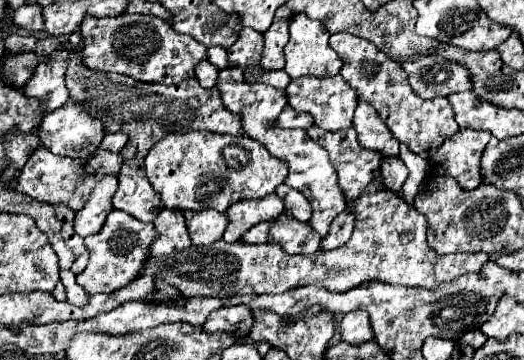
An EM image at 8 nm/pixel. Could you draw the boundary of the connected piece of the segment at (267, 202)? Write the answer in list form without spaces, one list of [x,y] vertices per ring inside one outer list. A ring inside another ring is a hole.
[[[275,193],[255,199],[255,201],[239,201],[239,205],[231,205],[231,209],[227,209],[227,215],[231,217],[231,221],[229,221],[229,227],[225,229],[223,239],[227,243],[235,243],[253,225],[257,225],[261,221],[277,219],[283,211],[285,211],[283,201]]]

